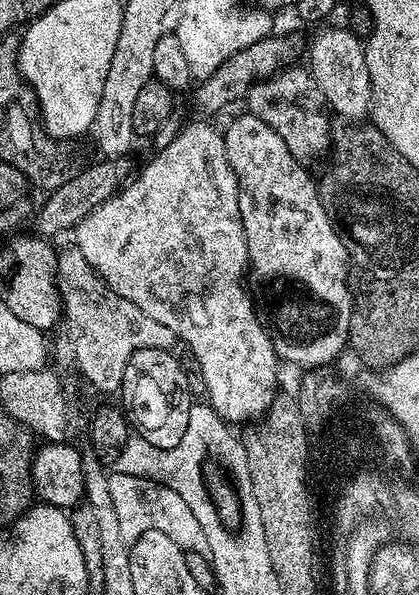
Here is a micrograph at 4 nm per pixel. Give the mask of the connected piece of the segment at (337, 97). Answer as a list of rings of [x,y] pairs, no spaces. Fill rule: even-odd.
[[[326,28],[314,41],[309,41],[309,54],[308,71],[320,94],[324,94],[327,109],[335,117],[354,120],[350,122],[365,121],[362,119],[370,116],[370,75],[363,41],[346,28]]]

